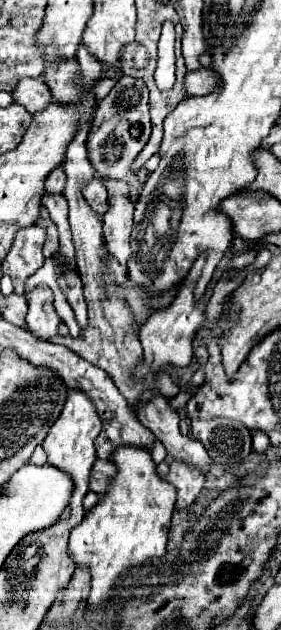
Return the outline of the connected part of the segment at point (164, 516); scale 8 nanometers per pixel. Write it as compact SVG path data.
M124 445L112 453L112 461L118 471L110 481L108 491L90 511L86 511L82 523L70 533L70 555L74 563L90 567L92 573L92 589L88 597L90 607L98 607L96 603L108 599L112 583L116 583L126 569L142 565L152 557L166 555L168 529L176 503L176 489L158 477L156 463L148 449Z

